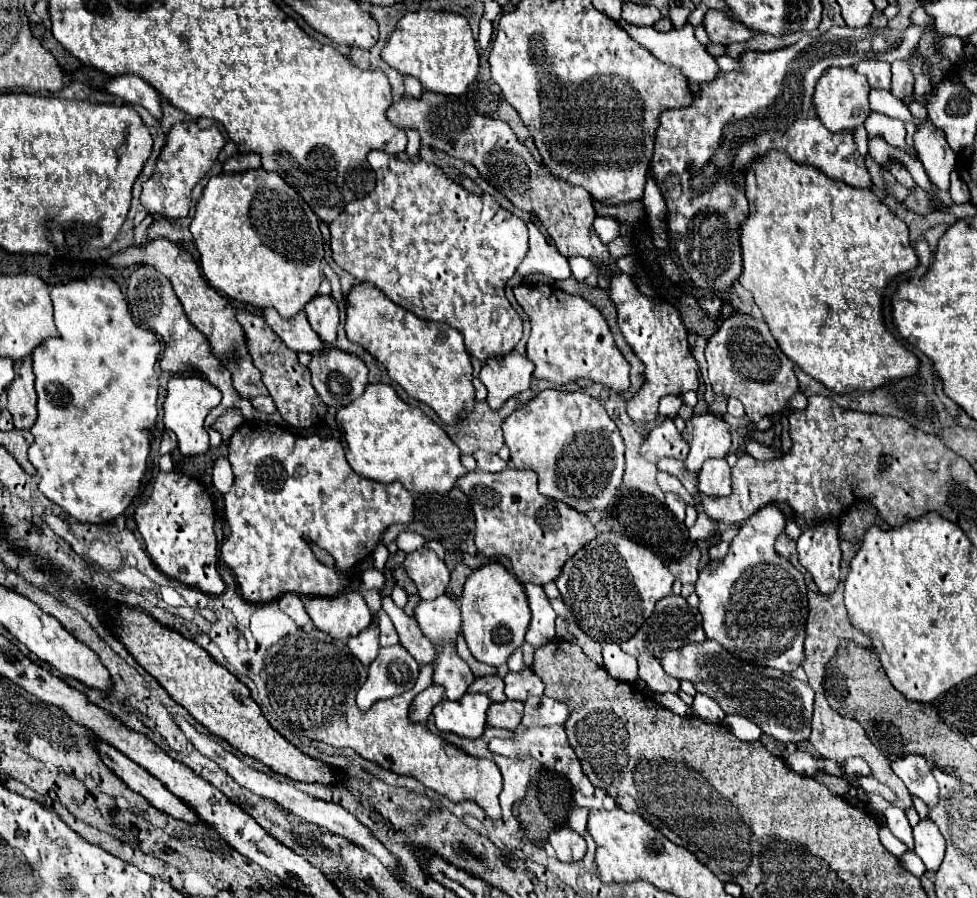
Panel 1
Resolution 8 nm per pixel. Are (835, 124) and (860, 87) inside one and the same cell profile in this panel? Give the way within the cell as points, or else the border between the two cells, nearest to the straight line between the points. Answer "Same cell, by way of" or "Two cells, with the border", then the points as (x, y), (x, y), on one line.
Same cell, by way of (849, 106)

